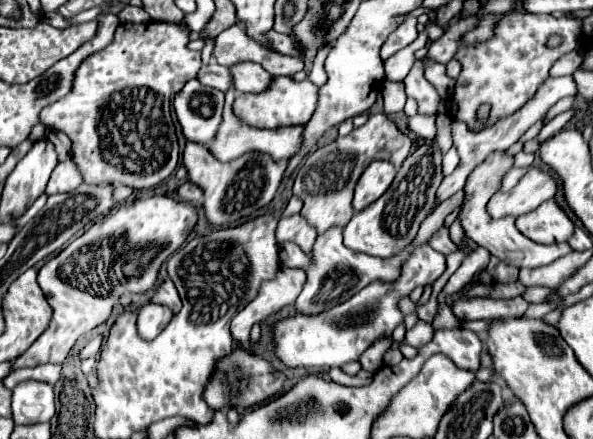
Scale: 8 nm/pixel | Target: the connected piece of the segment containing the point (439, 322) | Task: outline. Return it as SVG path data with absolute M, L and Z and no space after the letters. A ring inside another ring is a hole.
M439 298L439 314L433 320L435 328L457 328L459 320L455 318L455 314L451 312L451 308L445 304L445 298Z

